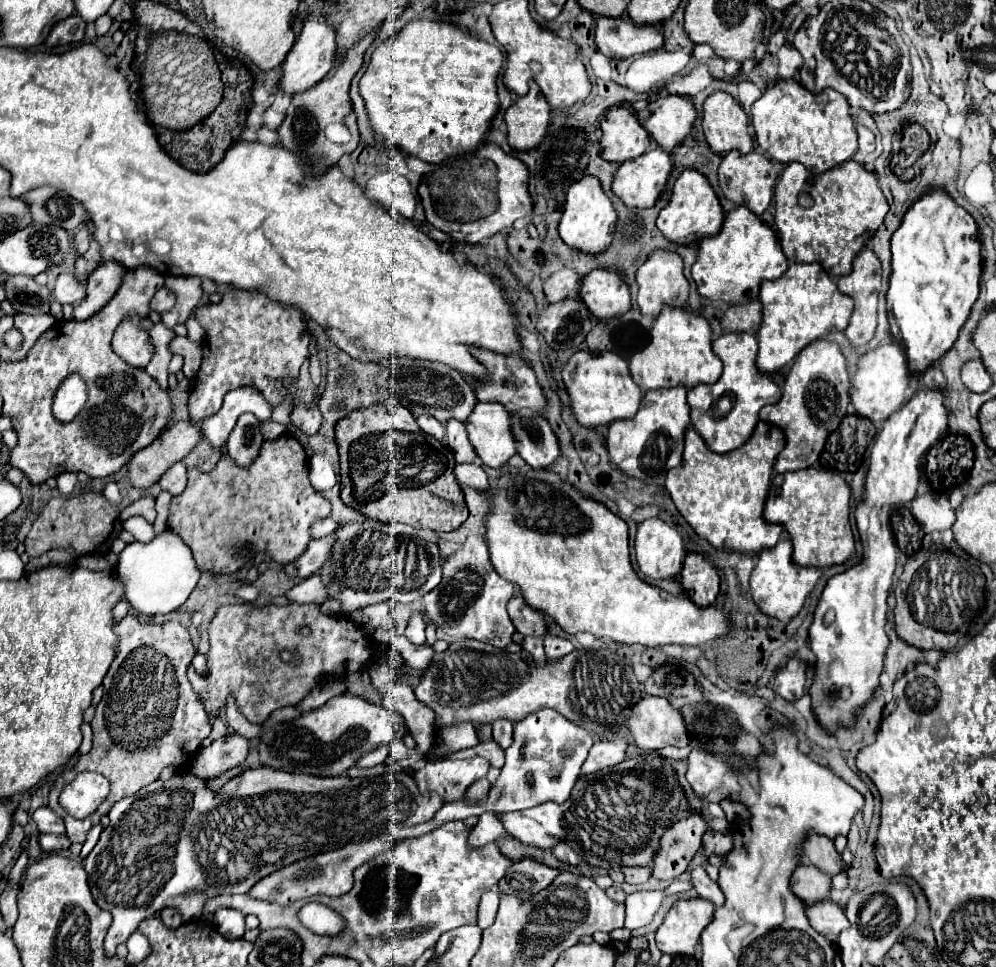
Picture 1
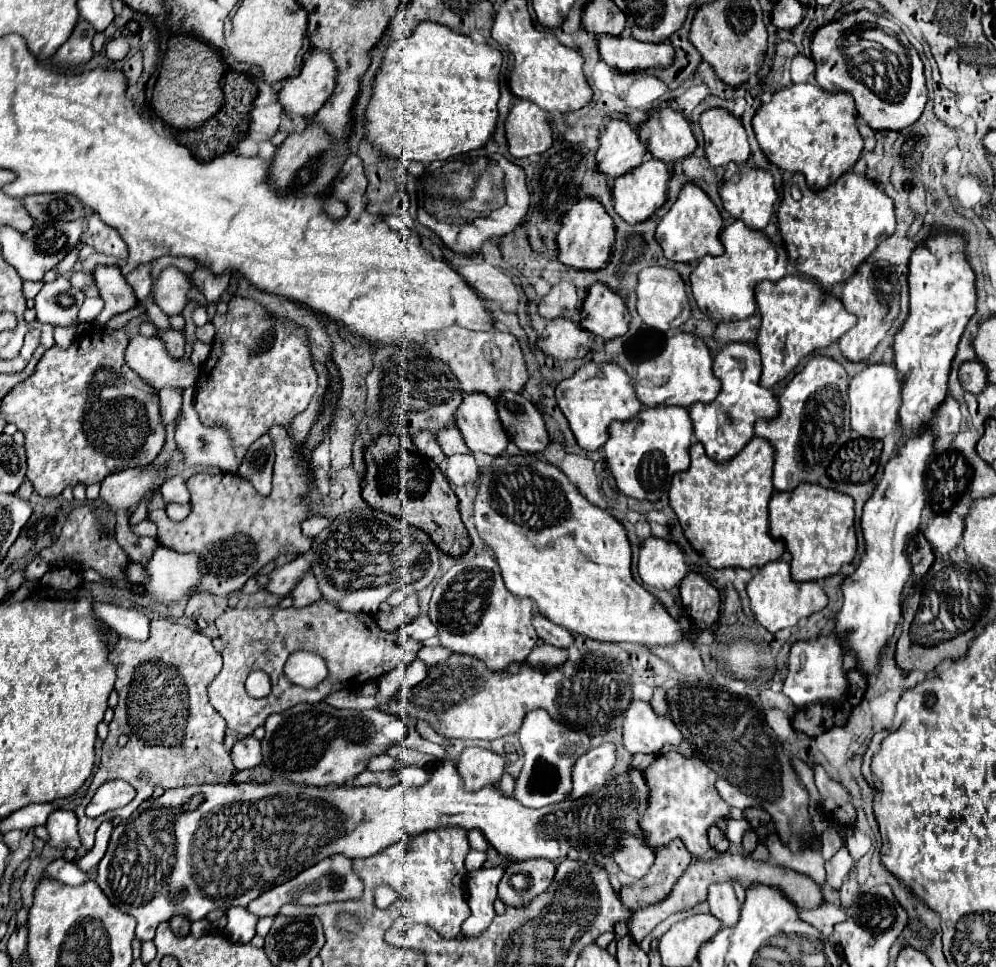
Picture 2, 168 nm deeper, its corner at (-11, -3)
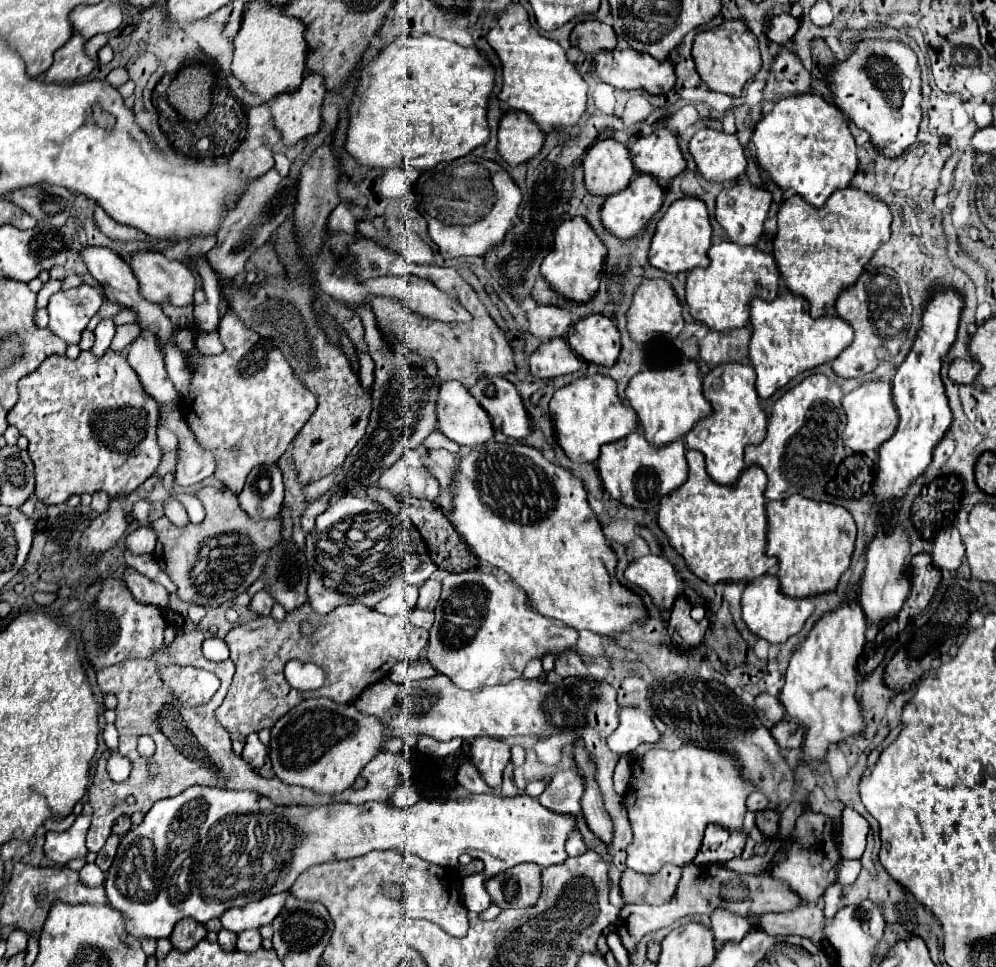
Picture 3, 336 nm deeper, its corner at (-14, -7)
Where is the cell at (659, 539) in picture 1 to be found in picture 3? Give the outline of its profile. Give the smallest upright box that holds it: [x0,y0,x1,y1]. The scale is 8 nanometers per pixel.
[623,555,681,611]

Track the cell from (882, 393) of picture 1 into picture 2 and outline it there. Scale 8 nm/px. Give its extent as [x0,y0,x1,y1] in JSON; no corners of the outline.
[848,363,904,463]

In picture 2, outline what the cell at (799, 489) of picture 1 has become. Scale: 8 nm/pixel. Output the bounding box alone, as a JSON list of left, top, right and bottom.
[770,483,858,581]

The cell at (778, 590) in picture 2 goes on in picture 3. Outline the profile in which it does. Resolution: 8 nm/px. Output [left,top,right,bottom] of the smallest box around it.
[741,575,813,643]

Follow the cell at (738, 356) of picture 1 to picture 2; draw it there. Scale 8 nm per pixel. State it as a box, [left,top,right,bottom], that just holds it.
[690,343,780,463]

